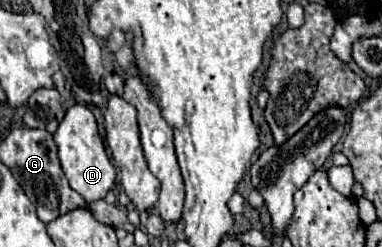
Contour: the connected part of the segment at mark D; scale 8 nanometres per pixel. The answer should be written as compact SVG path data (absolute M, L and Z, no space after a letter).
M83 104L71 106L65 112L65 118L61 120L53 138L55 138L55 144L59 148L59 160L61 160L63 172L69 180L69 186L73 190L77 190L85 198L85 202L105 198L105 194L115 184L115 166L111 164L111 160L105 152L105 146L103 146L103 140L99 136L93 112Z

